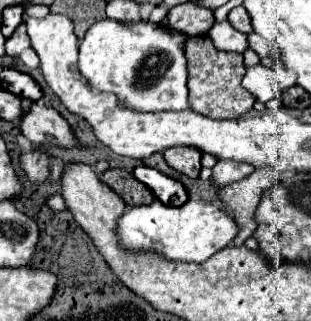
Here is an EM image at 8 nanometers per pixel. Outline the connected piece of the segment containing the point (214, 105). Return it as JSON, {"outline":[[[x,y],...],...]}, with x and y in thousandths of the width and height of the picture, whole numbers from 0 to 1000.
{"outline":[[[669,109],[611,115],[592,134],[605,184],[605,277],[611,277],[611,333],[630,352],[650,352],[675,371],[765,371],[797,352],[817,327],[817,296],[778,271],[778,240],[791,227],[778,171],[701,159],[682,140]]]}

